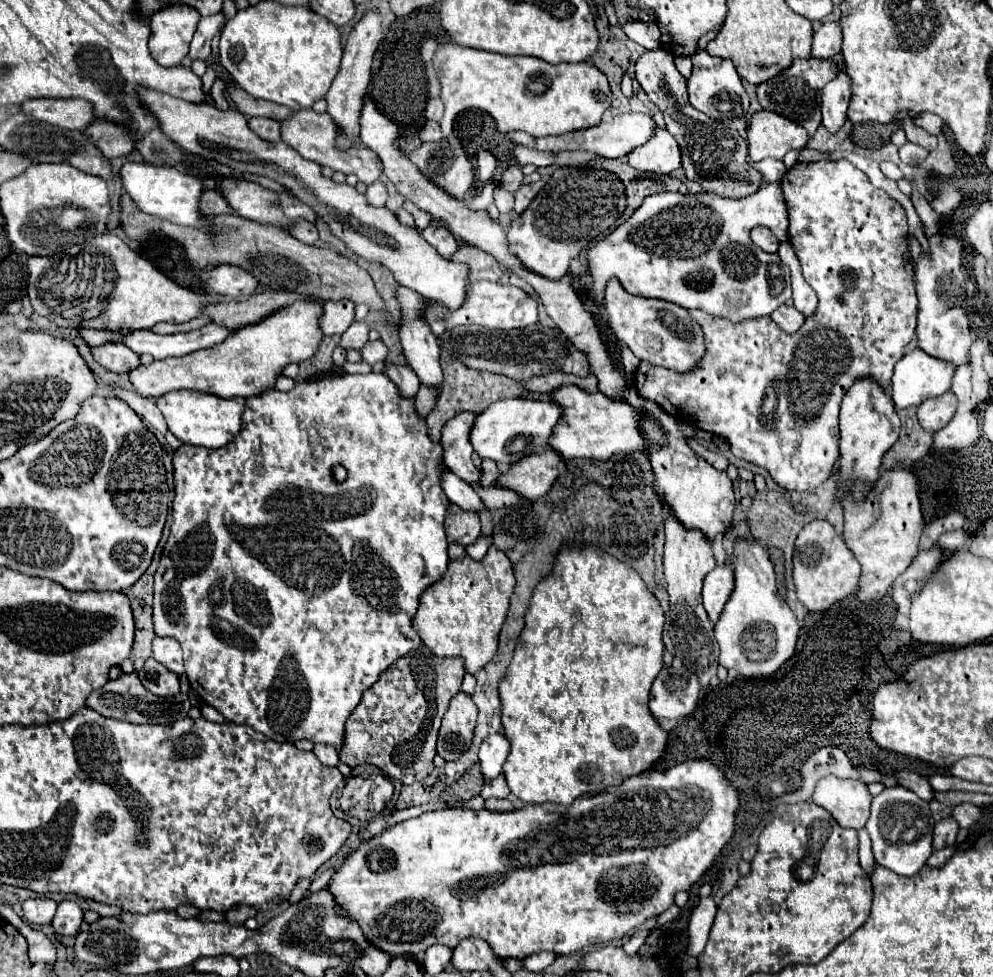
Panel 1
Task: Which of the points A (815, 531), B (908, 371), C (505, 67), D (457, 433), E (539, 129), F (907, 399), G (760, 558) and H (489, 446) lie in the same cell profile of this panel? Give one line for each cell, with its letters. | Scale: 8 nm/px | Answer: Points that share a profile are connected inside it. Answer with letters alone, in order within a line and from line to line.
A
B F
C E
D
G
H

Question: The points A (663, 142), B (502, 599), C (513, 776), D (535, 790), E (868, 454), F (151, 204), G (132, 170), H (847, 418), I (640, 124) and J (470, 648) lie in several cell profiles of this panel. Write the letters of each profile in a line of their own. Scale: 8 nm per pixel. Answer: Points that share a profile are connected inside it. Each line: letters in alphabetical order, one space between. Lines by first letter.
A
B J
C D
E H
F G
I

